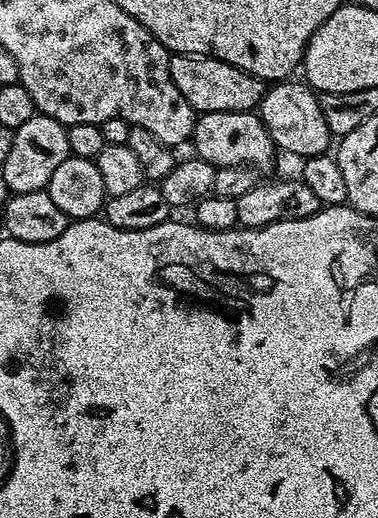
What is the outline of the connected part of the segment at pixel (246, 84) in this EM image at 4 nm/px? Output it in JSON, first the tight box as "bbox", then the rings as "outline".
{"bbox":[168,54,266,114],"outline":[[[172,54],[168,59],[170,76],[178,84],[178,92],[186,96],[192,109],[200,114],[210,112],[252,112],[257,109],[266,89],[261,79],[242,72],[217,58],[205,58],[190,54]]]}

